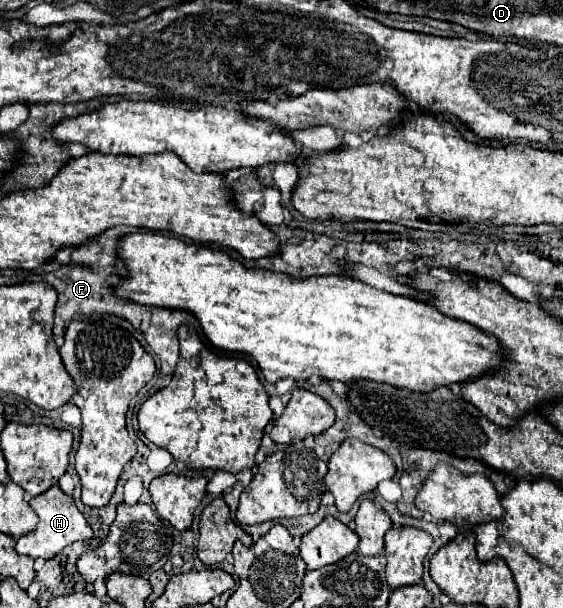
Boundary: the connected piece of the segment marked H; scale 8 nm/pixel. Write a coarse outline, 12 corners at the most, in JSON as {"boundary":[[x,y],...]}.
{"boundary":[[57,485],[33,497],[35,531],[17,553],[53,559],[93,529]]}

